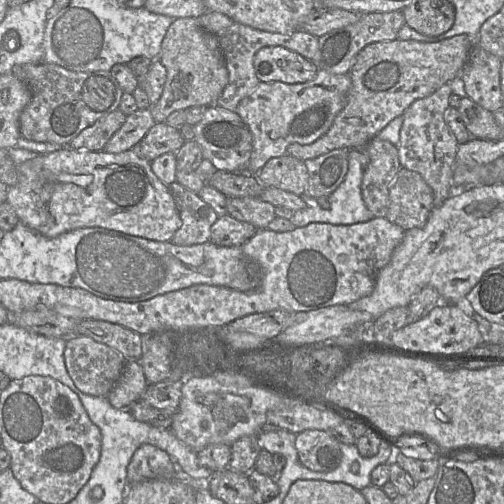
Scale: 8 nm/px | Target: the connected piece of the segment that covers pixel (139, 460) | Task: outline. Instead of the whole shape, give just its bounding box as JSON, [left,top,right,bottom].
[128,444,176,485]

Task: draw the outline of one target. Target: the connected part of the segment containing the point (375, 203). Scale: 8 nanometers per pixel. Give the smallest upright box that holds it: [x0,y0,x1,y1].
[361,139,401,217]

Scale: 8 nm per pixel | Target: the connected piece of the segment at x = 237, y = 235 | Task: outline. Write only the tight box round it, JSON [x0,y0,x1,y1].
[210,214,257,247]

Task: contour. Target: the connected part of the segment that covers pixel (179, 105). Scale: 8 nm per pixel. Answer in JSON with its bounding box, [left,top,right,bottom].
[150,17,229,123]

